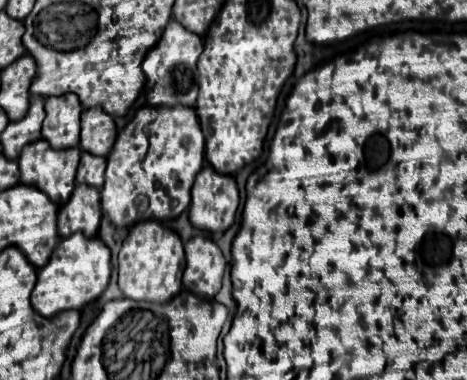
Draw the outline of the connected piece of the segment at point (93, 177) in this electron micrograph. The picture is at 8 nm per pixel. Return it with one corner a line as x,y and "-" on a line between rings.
89,152
81,154
81,164
77,170
77,182
79,184
89,184
95,188
103,186
103,176
105,176
105,158
103,156
93,156

